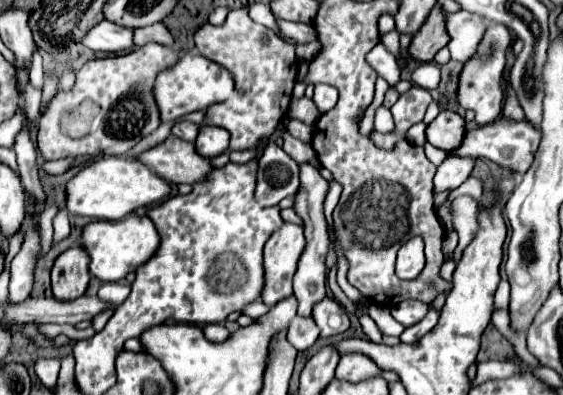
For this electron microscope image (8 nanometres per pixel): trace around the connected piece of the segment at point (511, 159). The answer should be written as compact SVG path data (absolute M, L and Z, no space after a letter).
M497 119L495 123L487 125L487 127L473 127L465 133L461 145L453 151L449 151L449 155L457 155L457 157L487 157L493 163L497 163L501 169L507 169L513 175L523 175L533 159L535 159L535 151L539 147L541 135L539 131L535 131L535 127L531 127L525 119L523 121L505 121L505 119Z

